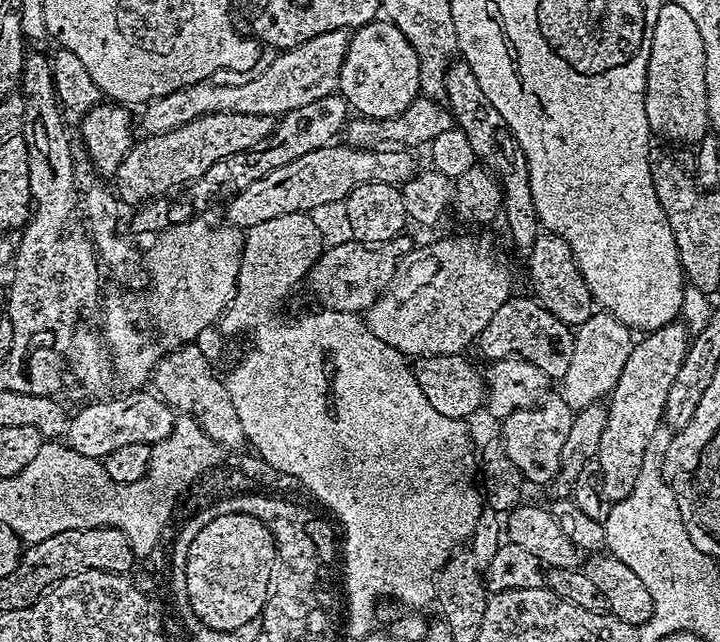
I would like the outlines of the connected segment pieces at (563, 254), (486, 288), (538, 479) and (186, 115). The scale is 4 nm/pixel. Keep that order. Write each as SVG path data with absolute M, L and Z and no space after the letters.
M544 232L535 242L526 258L528 276L532 279L535 299L548 311L554 314L566 325L579 326L587 322L594 315L594 301L590 294L590 286L586 286L586 278L582 278L582 270L574 258L574 250L570 250L570 242L566 238L558 238L553 232Z
M436 240L409 256L407 253L387 290L367 308L366 323L374 338L382 338L386 346L403 352L405 357L458 356L509 298L508 272L488 253L486 245L476 240Z
M562 398L551 400L549 399L543 406L519 408L517 412L510 414L502 422L504 449L510 462L514 462L518 470L522 470L525 481L529 485L548 483L551 485L555 481L560 472L562 446L566 446L566 438L572 429L573 409L569 408Z
M330 30L304 42L302 46L283 49L272 63L261 67L252 82L243 86L218 86L209 82L191 84L165 96L158 96L143 109L144 128L148 136L161 136L186 122L211 112L237 112L255 116L281 117L298 106L310 106L318 98L333 95L340 86L340 71L346 58L349 33Z

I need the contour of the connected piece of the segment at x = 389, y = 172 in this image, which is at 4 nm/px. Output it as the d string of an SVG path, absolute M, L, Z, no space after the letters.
M333 142L327 148L310 150L310 154L302 154L302 158L294 158L294 162L286 162L286 166L278 166L278 170L270 170L270 174L258 178L258 182L250 182L250 186L239 189L231 197L231 219L247 230L270 218L282 218L295 212L311 213L312 208L324 208L327 204L339 205L363 184L403 185L415 171L409 151L371 152L368 148L341 144Z

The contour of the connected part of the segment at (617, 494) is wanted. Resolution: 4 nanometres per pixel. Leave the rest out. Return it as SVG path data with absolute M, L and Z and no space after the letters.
M673 322L667 328L653 331L644 341L633 343L630 358L626 358L626 367L618 377L618 386L614 386L610 401L607 403L608 421L606 430L600 439L600 455L598 465L598 483L601 493L608 502L625 500L632 493L638 482L638 474L642 470L642 462L646 450L650 446L650 438L654 438L657 428L661 427L666 410L666 402L670 394L670 386L674 386L674 378L678 378L678 370L682 370L682 362L688 353L690 332L683 323Z

